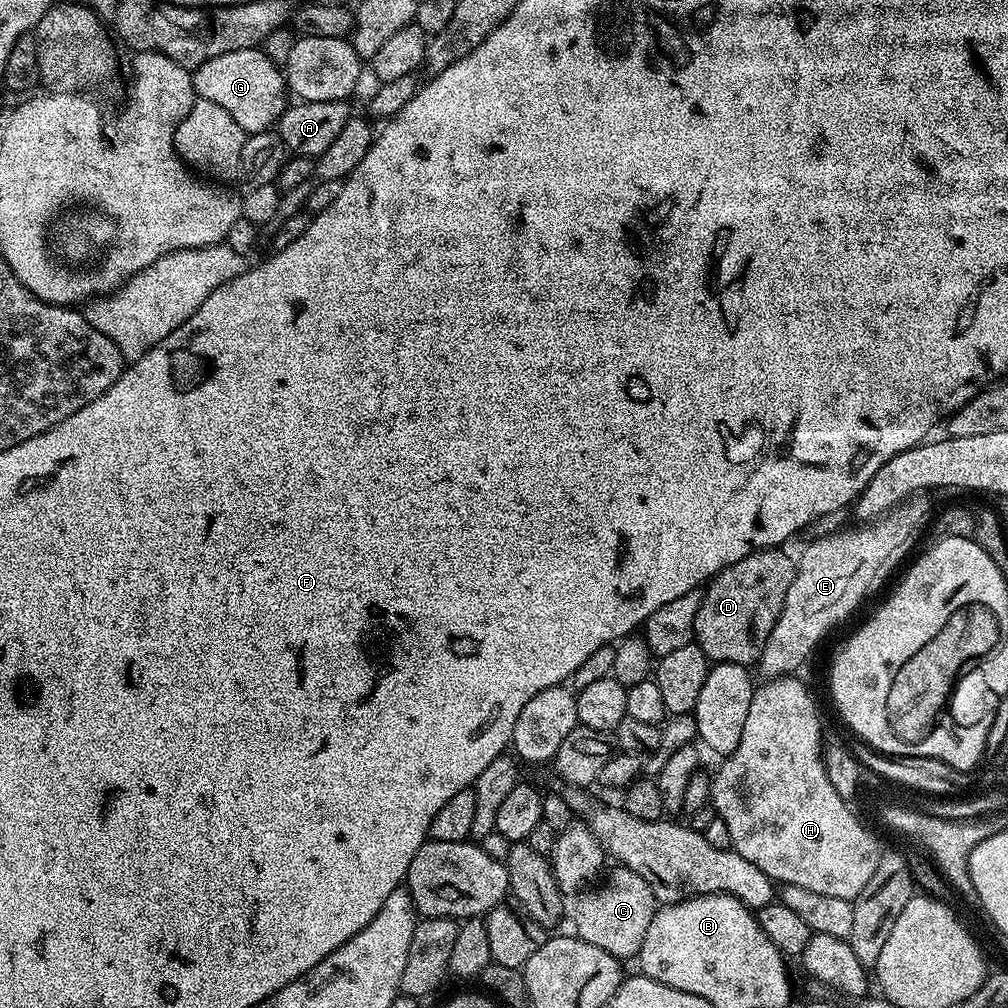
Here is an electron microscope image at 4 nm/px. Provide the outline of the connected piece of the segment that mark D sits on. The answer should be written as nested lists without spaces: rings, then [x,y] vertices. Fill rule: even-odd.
[[[764,548],[760,552],[751,552],[746,558],[734,562],[712,577],[703,589],[698,614],[694,618],[695,643],[700,645],[709,661],[722,664],[734,662],[745,666],[755,665],[759,661],[760,652],[766,646],[766,638],[770,638],[770,630],[774,630],[778,622],[795,573],[796,560],[793,557],[788,557],[780,548]]]

